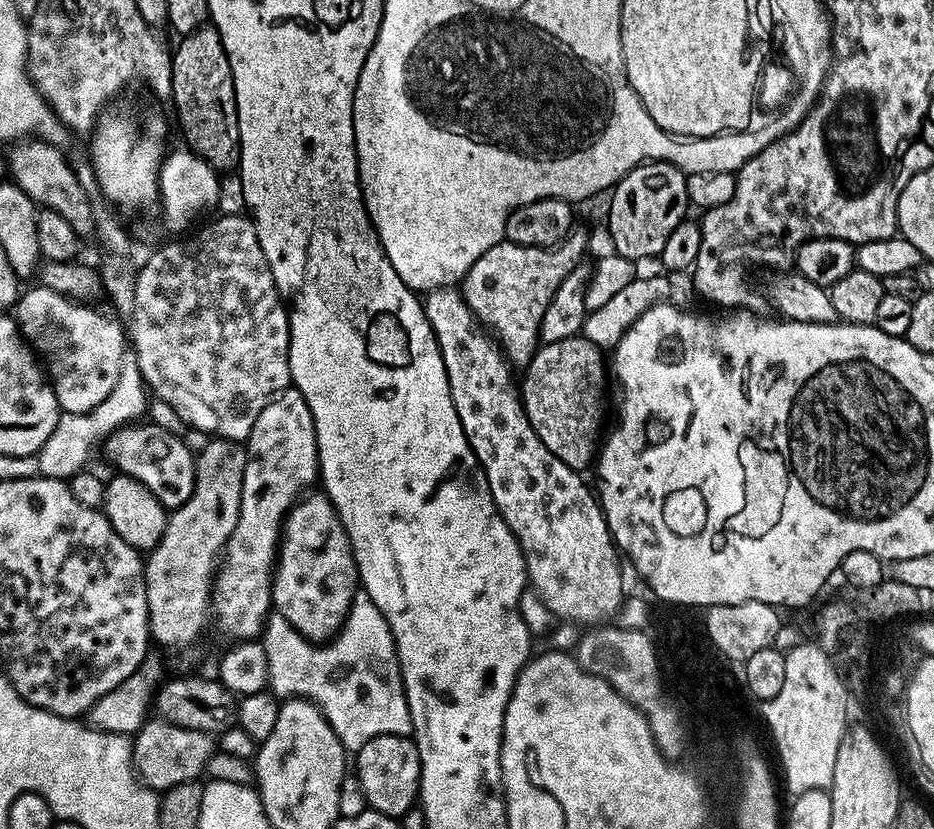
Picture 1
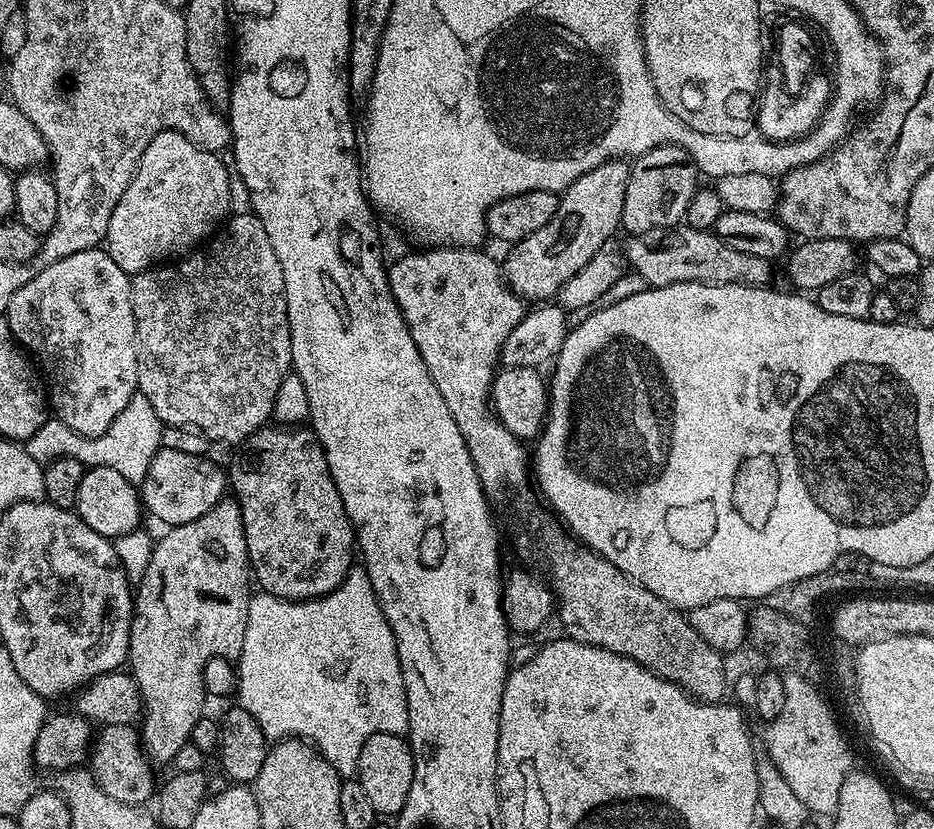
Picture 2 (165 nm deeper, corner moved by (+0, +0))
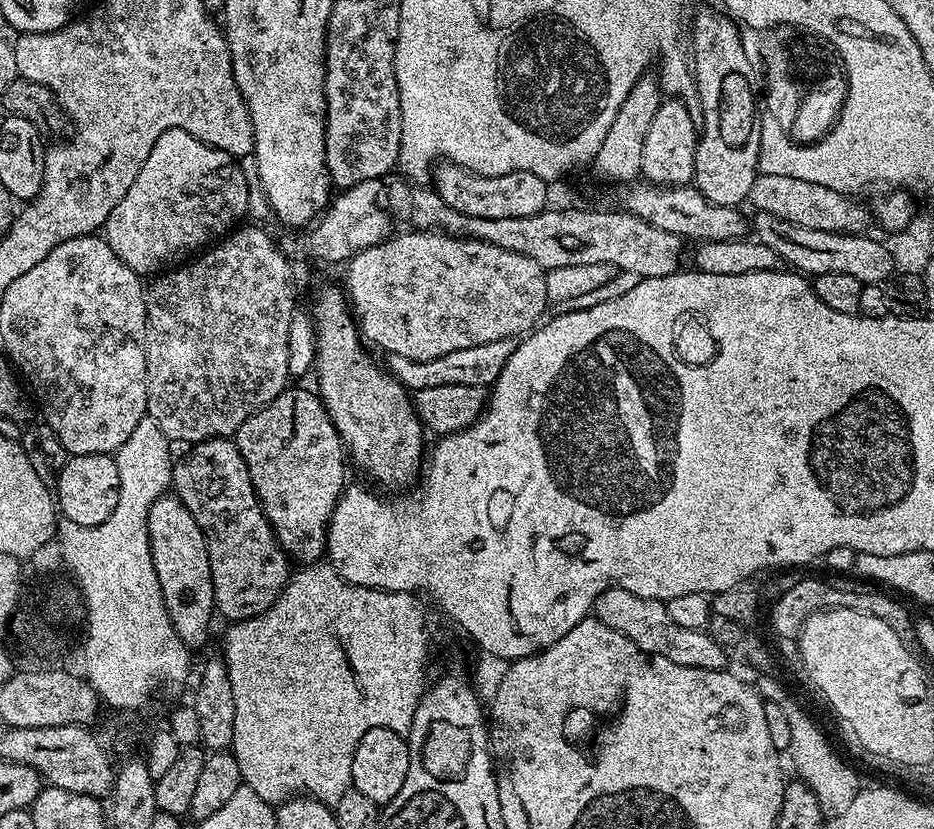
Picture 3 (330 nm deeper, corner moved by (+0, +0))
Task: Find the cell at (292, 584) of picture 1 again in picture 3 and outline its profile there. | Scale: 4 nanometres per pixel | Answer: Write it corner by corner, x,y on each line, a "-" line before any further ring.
295,386
285,388
266,407
250,414
250,418
246,418
242,426
238,426
234,439
248,467
259,511
272,528
277,544
293,561
319,561
328,547
328,523
332,521
340,493
346,487
346,449
319,395
315,391
307,392
306,389

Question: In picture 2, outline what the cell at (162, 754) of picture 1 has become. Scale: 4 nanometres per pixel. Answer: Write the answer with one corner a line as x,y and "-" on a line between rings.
105,724
99,729
90,748
90,771
110,798
127,804
147,805
158,788
158,780
152,777
152,770
153,765
141,744
141,733
133,725

